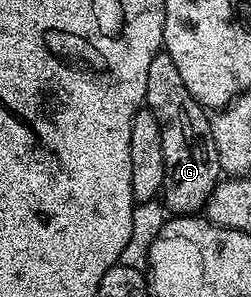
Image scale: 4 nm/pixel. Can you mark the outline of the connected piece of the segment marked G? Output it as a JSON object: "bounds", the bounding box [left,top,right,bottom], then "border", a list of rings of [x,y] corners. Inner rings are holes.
{"bounds":[144,51,223,215],"border":[[[162,51],[155,55],[155,59],[151,59],[144,104],[155,115],[161,128],[165,164],[163,198],[166,207],[173,215],[200,214],[213,194],[213,188],[222,180],[223,170],[209,126],[210,114],[205,106],[194,99],[191,91],[187,91],[179,70],[175,68],[175,59],[171,59],[169,53]]]}

